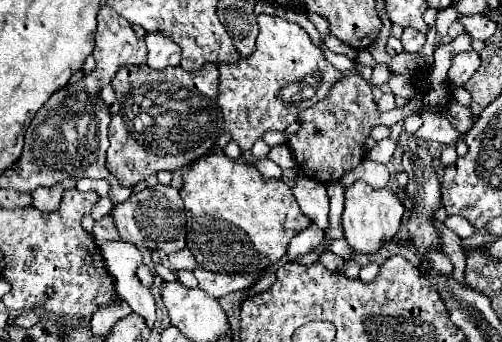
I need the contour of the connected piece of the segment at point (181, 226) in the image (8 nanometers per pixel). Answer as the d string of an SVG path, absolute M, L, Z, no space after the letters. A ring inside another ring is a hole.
M157 184L153 188L137 192L123 204L117 204L109 212L109 216L119 230L119 238L133 242L135 246L143 246L163 254L175 254L185 248L185 212L179 188Z

